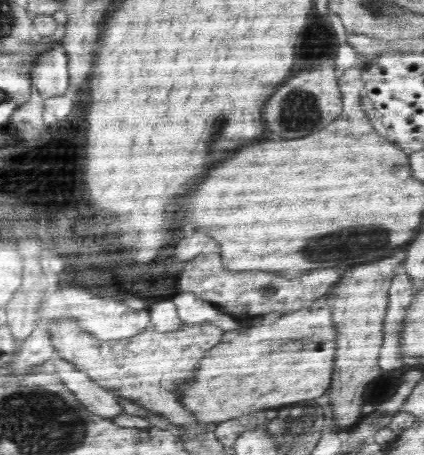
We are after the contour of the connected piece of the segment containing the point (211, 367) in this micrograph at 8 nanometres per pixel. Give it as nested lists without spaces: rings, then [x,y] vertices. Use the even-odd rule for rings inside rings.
[[[321,297],[309,309],[282,315],[269,325],[225,333],[223,341],[199,361],[193,383],[181,387],[183,405],[199,423],[207,425],[321,397],[331,383],[335,335],[329,297]]]

